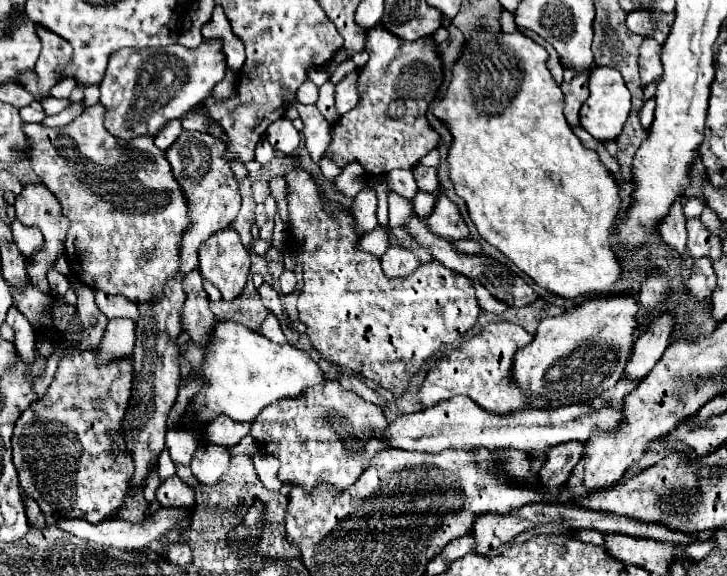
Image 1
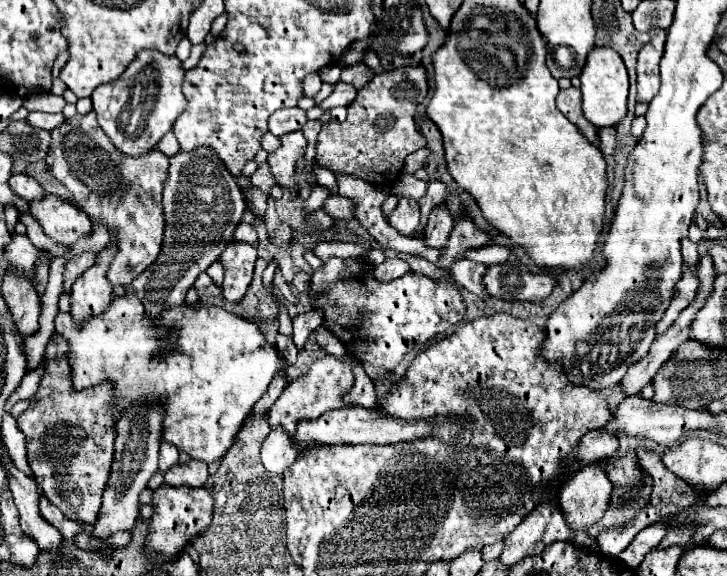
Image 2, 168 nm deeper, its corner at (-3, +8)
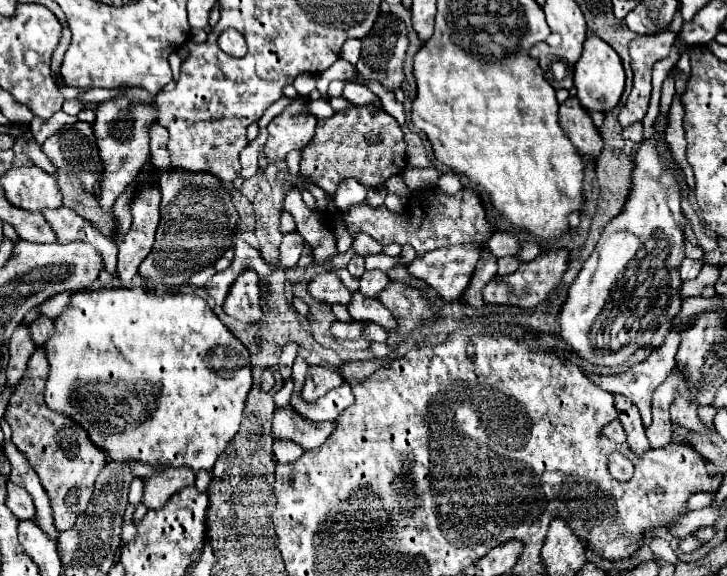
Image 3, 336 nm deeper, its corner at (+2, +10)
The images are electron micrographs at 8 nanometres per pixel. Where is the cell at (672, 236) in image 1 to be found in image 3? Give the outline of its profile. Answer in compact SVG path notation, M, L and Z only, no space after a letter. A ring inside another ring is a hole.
M683 258L681 268L679 268L679 272L681 272L681 280L691 280L691 278L697 278L697 274L699 274L701 266L703 266L703 262L701 262L701 260Z

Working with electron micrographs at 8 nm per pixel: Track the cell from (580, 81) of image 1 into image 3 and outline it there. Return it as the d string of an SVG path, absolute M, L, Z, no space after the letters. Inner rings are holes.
M567 98L559 106L559 124L581 154L589 154L595 158L599 156L599 150L603 148L603 140L591 116L579 106L577 98Z

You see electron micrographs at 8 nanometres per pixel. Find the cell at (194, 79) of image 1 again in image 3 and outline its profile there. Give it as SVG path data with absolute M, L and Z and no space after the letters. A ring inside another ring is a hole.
M121 86L125 90L123 96L101 102L95 108L95 124L93 132L99 146L99 156L105 164L105 178L101 182L99 206L103 212L111 210L117 196L131 184L137 176L139 168L149 162L149 128L157 122L155 110L155 94L137 88L137 86Z

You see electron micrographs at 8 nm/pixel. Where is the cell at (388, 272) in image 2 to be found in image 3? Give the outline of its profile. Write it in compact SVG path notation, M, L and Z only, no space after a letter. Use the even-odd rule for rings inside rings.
M365 270L365 274L361 276L361 286L359 292L363 296L371 296L375 298L379 294L379 290L383 290L383 286L387 286L389 276L381 270Z

